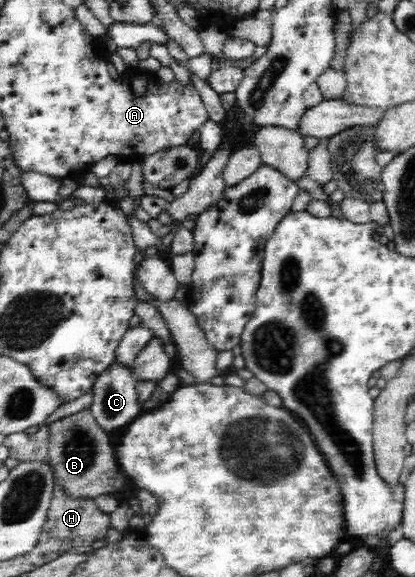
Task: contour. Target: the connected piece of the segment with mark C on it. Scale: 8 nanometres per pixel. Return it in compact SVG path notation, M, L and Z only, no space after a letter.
M113 362L103 373L100 373L92 385L93 402L90 405L97 424L112 438L122 433L128 425L143 413L137 395L137 379L133 371L125 365Z

